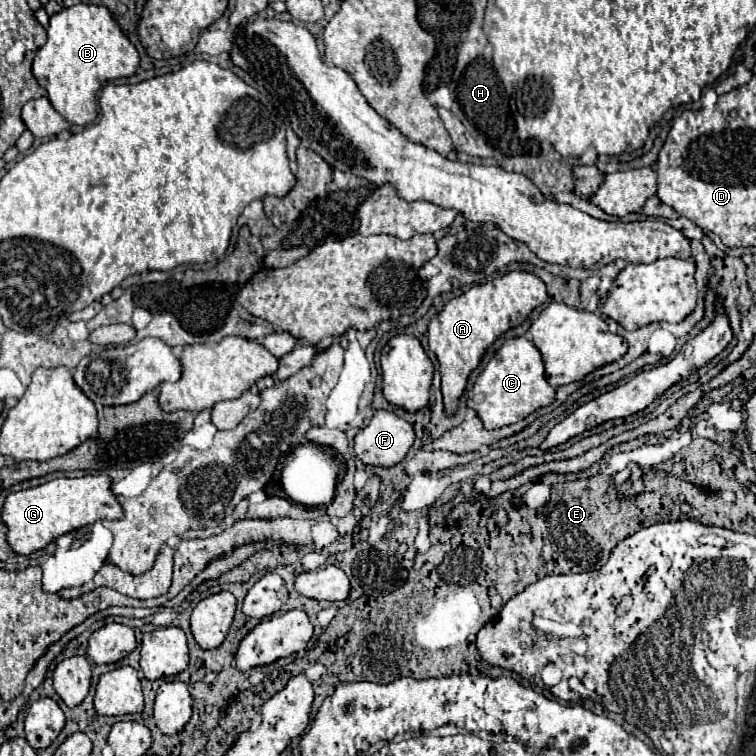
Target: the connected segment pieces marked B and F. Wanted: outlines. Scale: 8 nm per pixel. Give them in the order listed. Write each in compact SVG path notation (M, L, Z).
M77 4L71 8L63 8L59 14L51 16L51 24L47 28L47 44L39 48L33 60L33 76L47 90L47 96L53 108L71 124L87 126L97 118L97 90L109 82L123 76L133 76L139 66L139 52L129 42L121 26L115 22L111 12L105 6L95 4Z
M379 410L369 426L355 436L355 454L365 466L391 468L399 464L413 446L415 432L409 422L393 412Z

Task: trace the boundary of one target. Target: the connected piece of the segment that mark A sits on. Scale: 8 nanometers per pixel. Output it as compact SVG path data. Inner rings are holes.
M509 272L491 282L473 286L465 294L449 300L445 308L429 322L429 348L435 352L441 366L441 392L447 416L455 414L469 374L479 366L487 348L509 328L523 324L529 312L541 306L545 300L545 284L533 272Z

